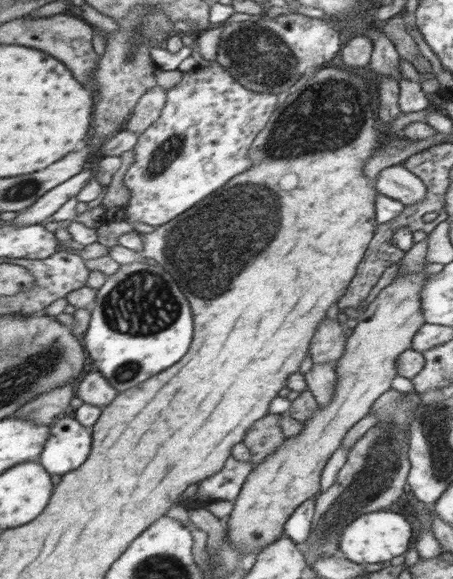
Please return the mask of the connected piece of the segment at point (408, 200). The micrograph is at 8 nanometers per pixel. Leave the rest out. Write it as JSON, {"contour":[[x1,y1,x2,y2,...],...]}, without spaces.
{"contour":[[402,164,381,169,374,179,377,193,402,205,414,205,425,196,425,185]]}

